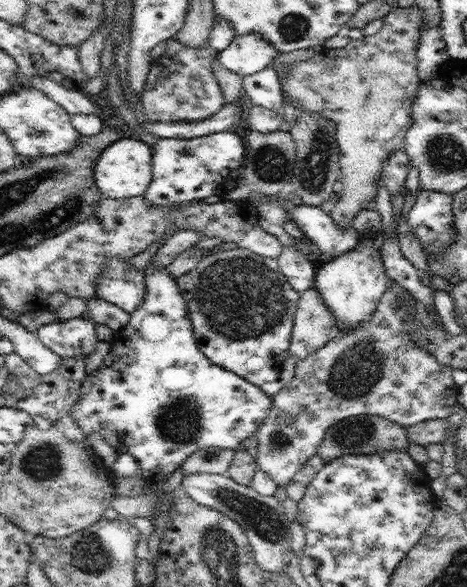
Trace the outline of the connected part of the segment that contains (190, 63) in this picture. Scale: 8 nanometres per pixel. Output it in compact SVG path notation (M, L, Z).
M171 37L165 53L152 61L144 91L140 96L146 120L191 122L205 120L207 117L216 115L226 103L212 69L216 54L217 51L211 45L191 48Z

